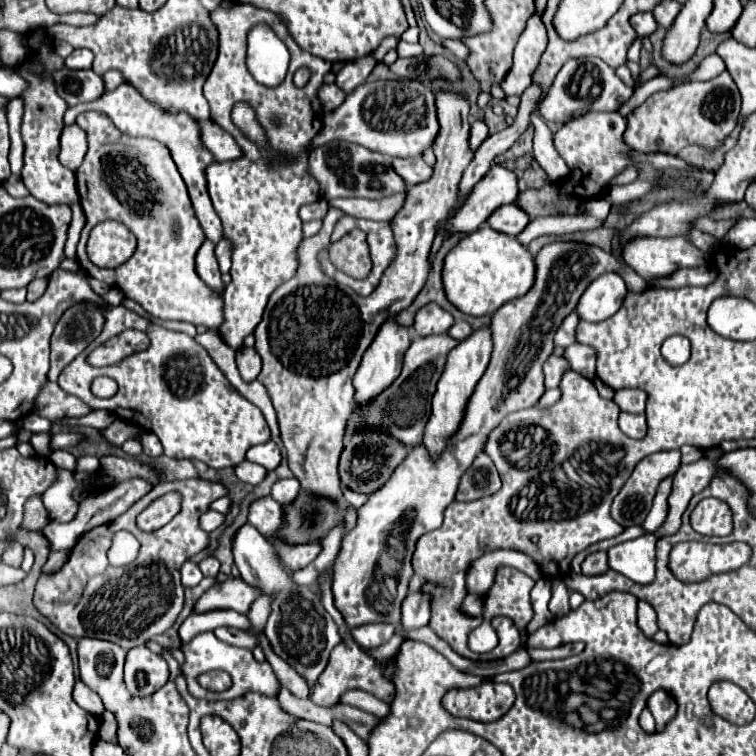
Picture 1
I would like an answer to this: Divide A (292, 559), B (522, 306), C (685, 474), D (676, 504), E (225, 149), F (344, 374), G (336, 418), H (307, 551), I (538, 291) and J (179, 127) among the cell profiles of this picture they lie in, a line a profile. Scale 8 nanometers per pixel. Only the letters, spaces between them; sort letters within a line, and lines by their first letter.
A H
B I
C D
E
F G
J

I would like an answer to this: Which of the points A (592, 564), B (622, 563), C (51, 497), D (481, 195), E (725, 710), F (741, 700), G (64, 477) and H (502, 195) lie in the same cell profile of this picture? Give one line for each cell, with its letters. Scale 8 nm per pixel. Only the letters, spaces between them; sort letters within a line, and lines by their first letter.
A
B
C G
D H
E F

